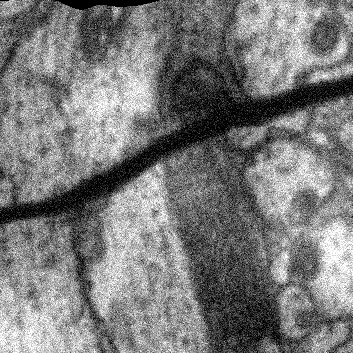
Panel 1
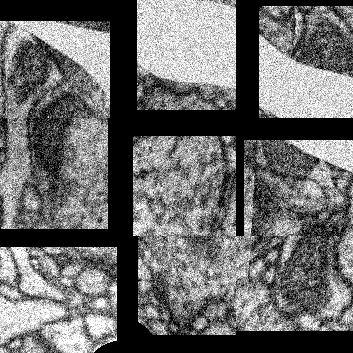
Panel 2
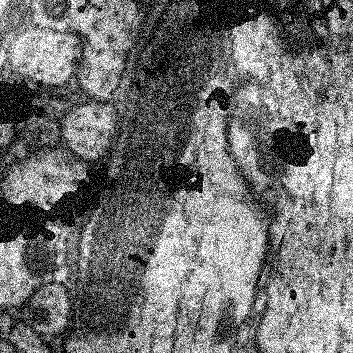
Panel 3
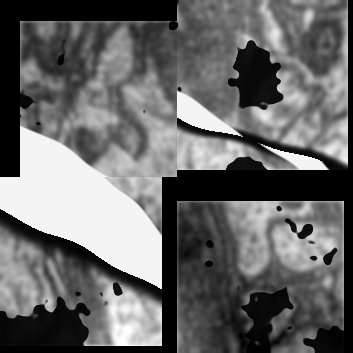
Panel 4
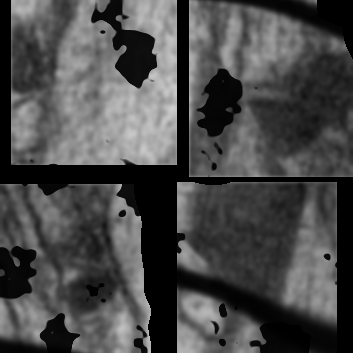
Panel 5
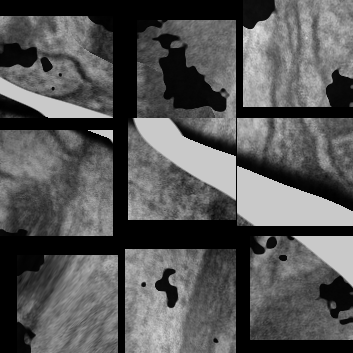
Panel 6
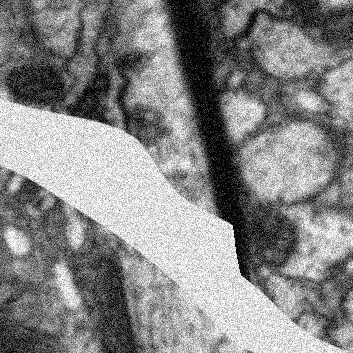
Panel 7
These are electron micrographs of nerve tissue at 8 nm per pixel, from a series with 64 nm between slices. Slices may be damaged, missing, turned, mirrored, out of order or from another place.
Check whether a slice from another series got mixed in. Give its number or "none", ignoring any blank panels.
2

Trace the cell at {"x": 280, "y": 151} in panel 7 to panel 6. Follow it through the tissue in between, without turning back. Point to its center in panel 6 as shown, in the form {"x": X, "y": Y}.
{"x": 25, "y": 153}

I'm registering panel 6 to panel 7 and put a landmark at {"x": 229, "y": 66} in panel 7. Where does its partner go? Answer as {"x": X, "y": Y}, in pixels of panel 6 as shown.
{"x": 101, "y": 98}

